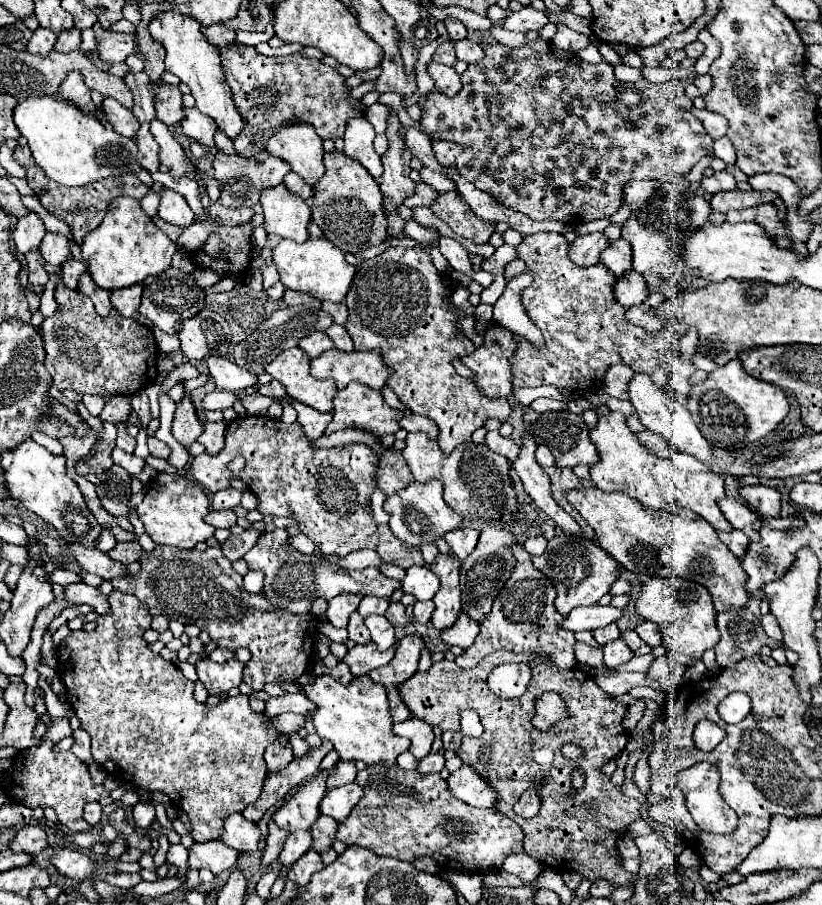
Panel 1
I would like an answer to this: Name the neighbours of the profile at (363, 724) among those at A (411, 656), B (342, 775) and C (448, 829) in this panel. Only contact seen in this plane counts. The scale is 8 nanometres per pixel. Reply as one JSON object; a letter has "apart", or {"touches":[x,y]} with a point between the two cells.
{"A":{"touches":[376,682]},"B":{"touches":[347,761]},"C":{"touches":[382,765]}}

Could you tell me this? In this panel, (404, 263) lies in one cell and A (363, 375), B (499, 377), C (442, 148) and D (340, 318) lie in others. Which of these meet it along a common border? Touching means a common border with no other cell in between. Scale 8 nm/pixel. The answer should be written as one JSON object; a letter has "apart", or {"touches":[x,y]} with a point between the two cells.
{"A":{"touches":[381,358]},"B":{"touches":[485,394]},"C":"apart","D":{"touches":[347,312]}}

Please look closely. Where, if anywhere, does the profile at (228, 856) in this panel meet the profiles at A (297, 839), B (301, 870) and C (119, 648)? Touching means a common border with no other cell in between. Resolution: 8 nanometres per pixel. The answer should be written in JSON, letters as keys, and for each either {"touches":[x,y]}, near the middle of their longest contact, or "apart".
{"A":"apart","B":"apart","C":{"touches":[207,840]}}

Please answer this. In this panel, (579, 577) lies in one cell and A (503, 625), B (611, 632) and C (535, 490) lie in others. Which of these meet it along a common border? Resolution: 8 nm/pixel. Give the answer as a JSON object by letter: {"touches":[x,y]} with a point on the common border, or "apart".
{"A":{"touches":[551,584]},"B":"apart","C":{"touches":[571,533]}}

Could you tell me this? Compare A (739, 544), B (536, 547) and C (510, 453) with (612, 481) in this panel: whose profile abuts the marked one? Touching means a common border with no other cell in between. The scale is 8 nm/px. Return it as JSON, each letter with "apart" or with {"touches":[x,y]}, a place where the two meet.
{"A":{"touches":[725,531]},"B":"apart","C":"apart"}

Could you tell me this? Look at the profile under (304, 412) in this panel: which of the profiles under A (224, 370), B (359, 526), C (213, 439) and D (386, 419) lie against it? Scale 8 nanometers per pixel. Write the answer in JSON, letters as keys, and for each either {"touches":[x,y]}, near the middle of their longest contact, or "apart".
{"A":"apart","B":{"touches":[303,430]},"C":"apart","D":{"touches":[329,423]}}

